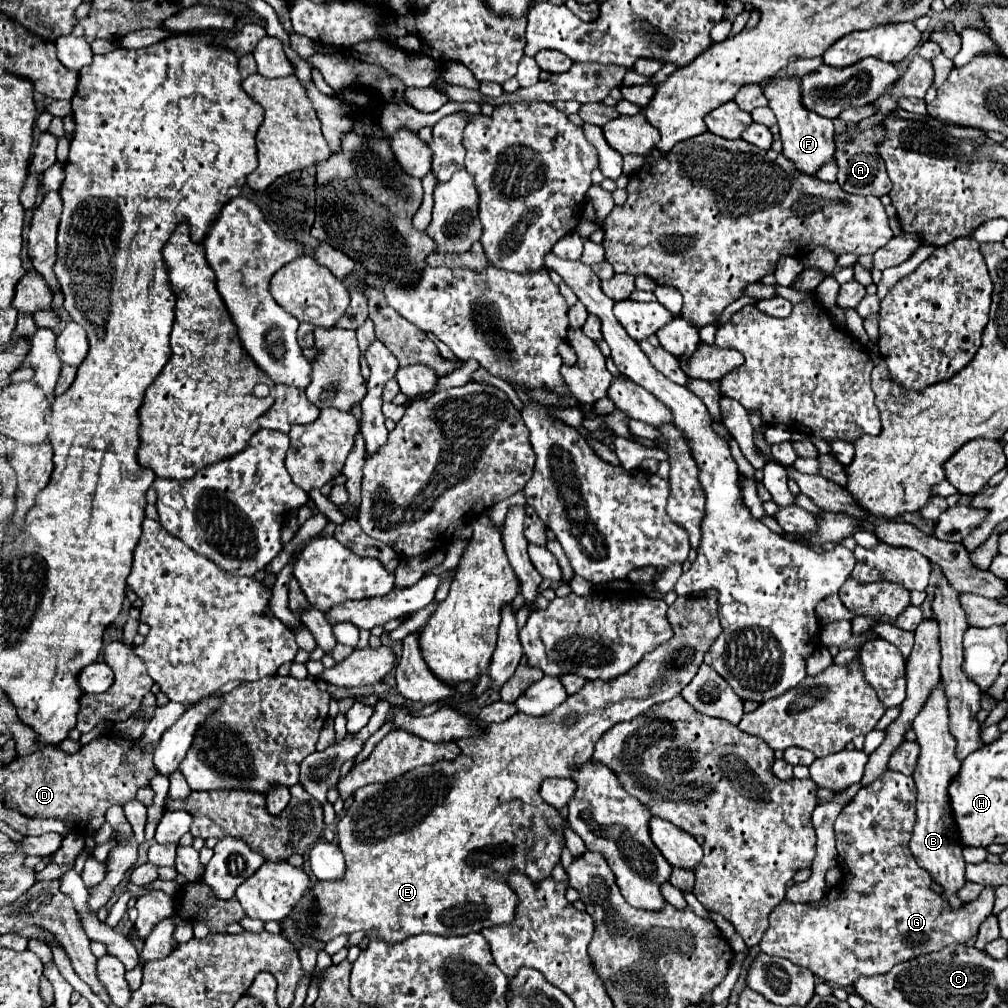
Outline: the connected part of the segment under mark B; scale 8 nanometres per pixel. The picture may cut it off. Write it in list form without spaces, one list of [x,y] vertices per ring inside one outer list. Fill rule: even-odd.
[[[937,683],[933,691],[929,693],[929,699],[925,701],[923,709],[913,721],[913,731],[917,735],[917,743],[921,745],[921,755],[915,765],[915,785],[917,785],[917,821],[913,827],[913,837],[909,843],[909,849],[915,857],[915,861],[929,871],[931,879],[941,885],[943,897],[947,899],[949,907],[953,911],[961,909],[965,903],[957,897],[957,891],[965,885],[965,861],[963,861],[963,847],[957,845],[953,815],[949,807],[949,793],[947,787],[953,781],[955,773],[961,769],[961,761],[957,759],[957,741],[949,729],[949,707],[945,697],[943,683]]]

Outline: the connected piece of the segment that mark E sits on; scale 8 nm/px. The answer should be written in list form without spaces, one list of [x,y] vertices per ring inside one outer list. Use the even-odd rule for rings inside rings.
[[[703,591],[703,593],[691,593],[685,597],[677,597],[677,601],[669,607],[669,623],[673,625],[673,637],[665,643],[659,645],[655,651],[647,653],[641,663],[637,663],[629,673],[615,677],[613,681],[589,681],[589,685],[585,685],[585,689],[581,689],[581,693],[569,695],[565,703],[561,703],[557,709],[553,709],[553,713],[547,713],[545,717],[533,717],[533,715],[525,715],[525,713],[515,713],[509,721],[501,723],[501,725],[487,725],[485,733],[481,737],[469,737],[465,741],[457,741],[461,755],[455,761],[439,761],[437,765],[425,765],[425,767],[417,767],[409,773],[403,773],[387,783],[377,783],[377,785],[365,785],[361,789],[355,791],[355,801],[353,805],[347,809],[345,817],[337,823],[337,835],[339,835],[339,849],[345,855],[345,875],[343,879],[337,881],[319,881],[317,885],[311,887],[311,895],[317,901],[317,915],[311,917],[311,923],[305,923],[303,919],[299,921],[299,917],[295,917],[295,927],[301,933],[309,933],[313,939],[327,943],[331,939],[335,939],[337,935],[351,935],[355,931],[365,931],[371,939],[381,939],[389,945],[395,945],[399,941],[403,941],[405,937],[411,935],[419,935],[419,933],[433,933],[433,935],[443,935],[443,937],[451,937],[451,935],[467,935],[473,931],[481,931],[485,927],[493,927],[493,925],[503,925],[513,921],[515,917],[515,907],[517,907],[517,895],[509,889],[509,885],[505,883],[505,877],[517,869],[521,873],[525,873],[527,877],[531,877],[533,881],[541,881],[545,877],[551,875],[555,863],[559,863],[561,859],[561,849],[563,849],[563,817],[559,815],[557,809],[553,809],[549,803],[545,803],[541,799],[539,790],[543,779],[556,778],[571,778],[571,771],[577,769],[579,765],[583,765],[591,755],[593,755],[593,747],[597,743],[597,739],[611,729],[617,723],[623,721],[631,721],[633,717],[645,713],[649,707],[669,701],[671,697],[677,697],[681,693],[681,689],[685,685],[689,685],[691,677],[697,673],[697,669],[703,663],[703,655],[705,651],[711,647],[711,643],[719,637],[721,633],[721,625],[719,625],[719,615],[717,615],[717,591]],[[551,825],[555,825],[557,829],[551,831]]]

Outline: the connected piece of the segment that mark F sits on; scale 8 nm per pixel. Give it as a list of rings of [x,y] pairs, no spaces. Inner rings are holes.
[[[781,77],[765,87],[765,97],[769,99],[769,107],[773,109],[779,125],[779,135],[783,143],[783,155],[795,163],[797,171],[803,175],[815,175],[823,165],[831,163],[835,157],[833,149],[833,135],[835,127],[833,121],[825,117],[817,117],[817,113],[809,113],[807,109],[801,109],[801,81]]]

